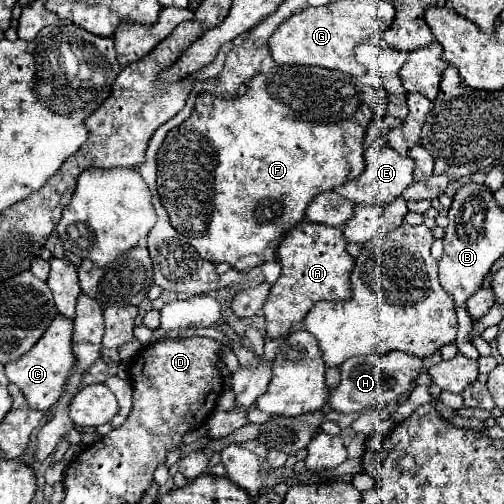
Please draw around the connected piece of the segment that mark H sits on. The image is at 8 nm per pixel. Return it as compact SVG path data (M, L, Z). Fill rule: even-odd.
M406 352L348 358L340 366L342 380L340 380L340 386L330 394L328 404L336 412L358 412L368 406L384 408L388 402L398 402L404 394L410 394L414 390L414 380L422 372L422 368L424 368L422 360Z

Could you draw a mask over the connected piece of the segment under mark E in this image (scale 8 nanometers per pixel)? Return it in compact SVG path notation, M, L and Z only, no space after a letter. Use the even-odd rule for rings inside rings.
M384 140L372 142L372 146L366 150L366 168L364 172L342 186L336 188L336 192L344 198L348 198L354 204L390 204L394 198L398 198L412 182L414 182L414 160L410 156L400 156L396 150L392 150Z

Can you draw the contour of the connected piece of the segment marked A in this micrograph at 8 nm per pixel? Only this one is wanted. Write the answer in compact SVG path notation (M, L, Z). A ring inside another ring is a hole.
M300 222L294 230L286 232L278 248L282 274L262 308L268 338L288 336L292 326L302 322L316 302L342 302L350 298L350 272L354 268L354 258L346 252L346 246L348 242L342 230L324 224Z

